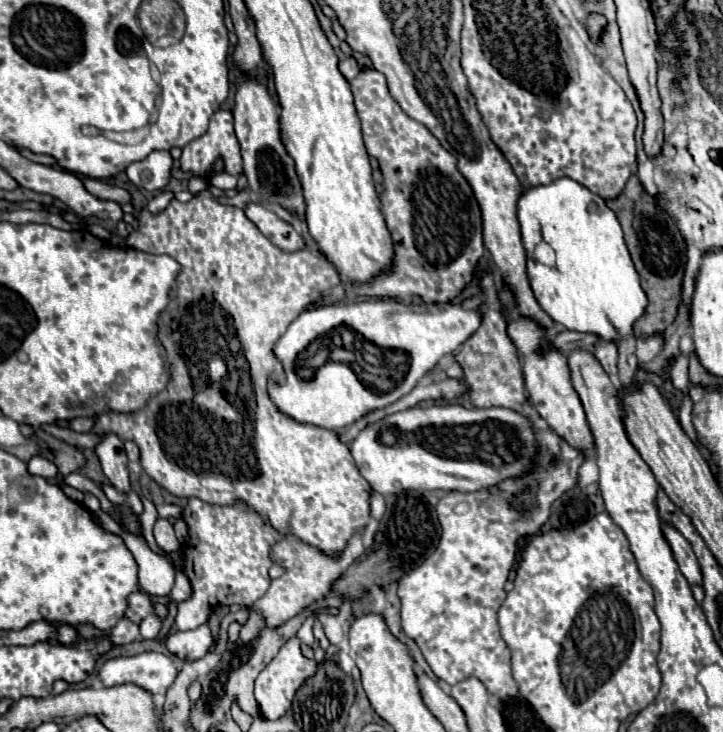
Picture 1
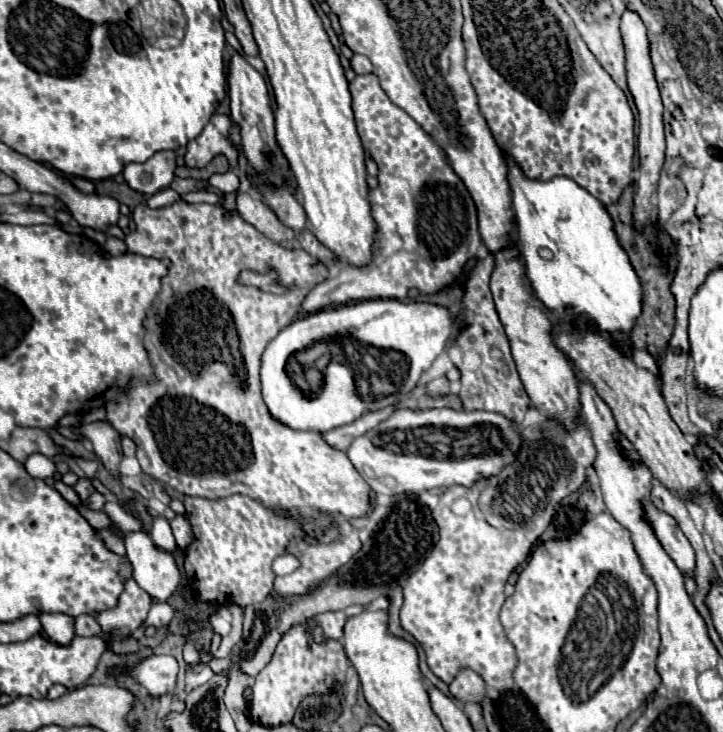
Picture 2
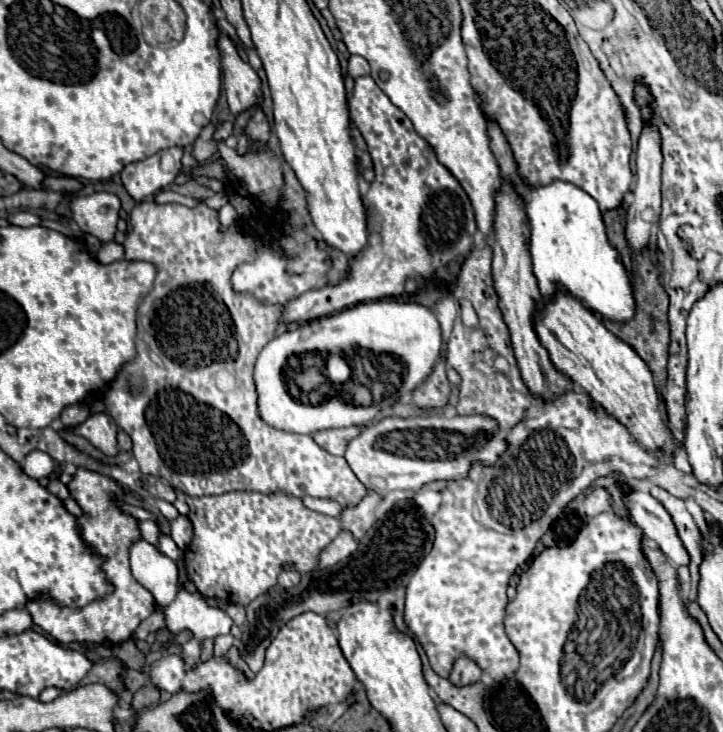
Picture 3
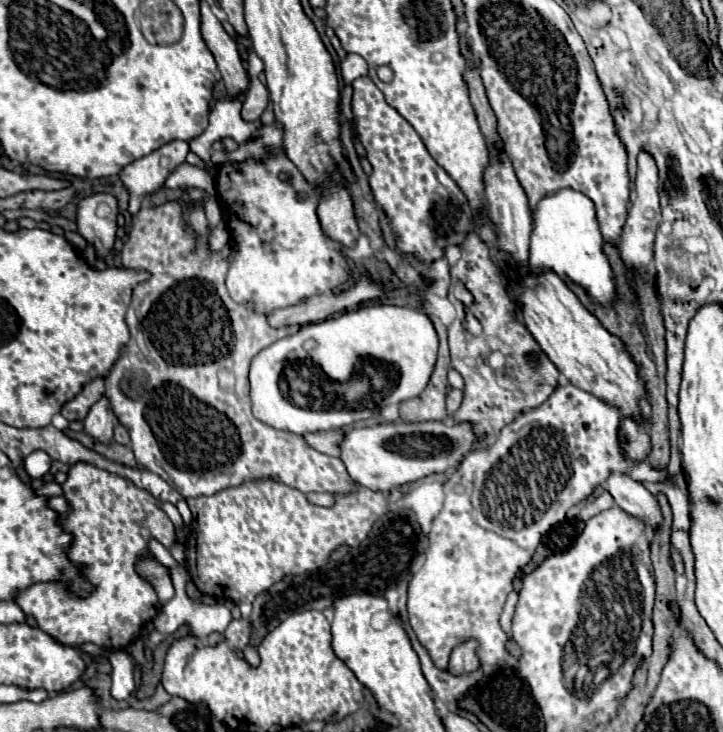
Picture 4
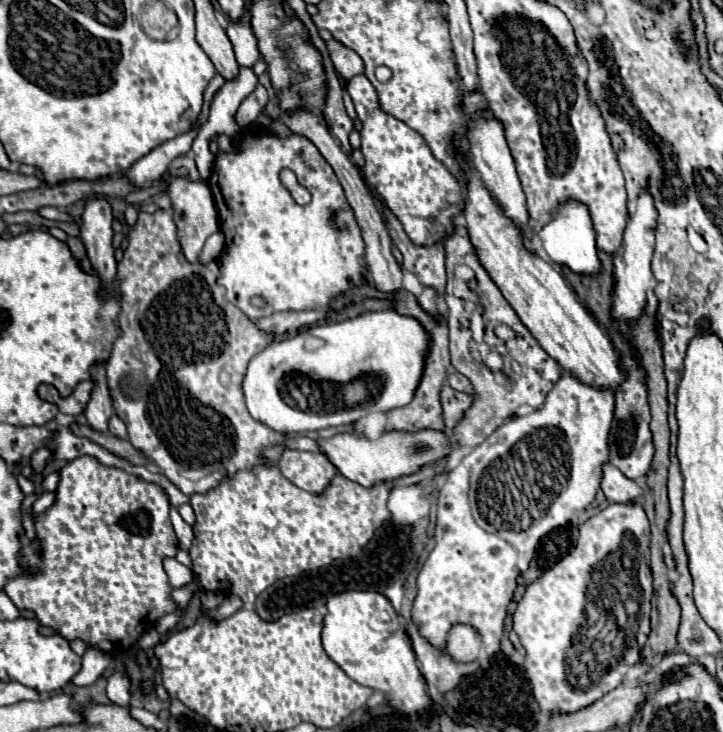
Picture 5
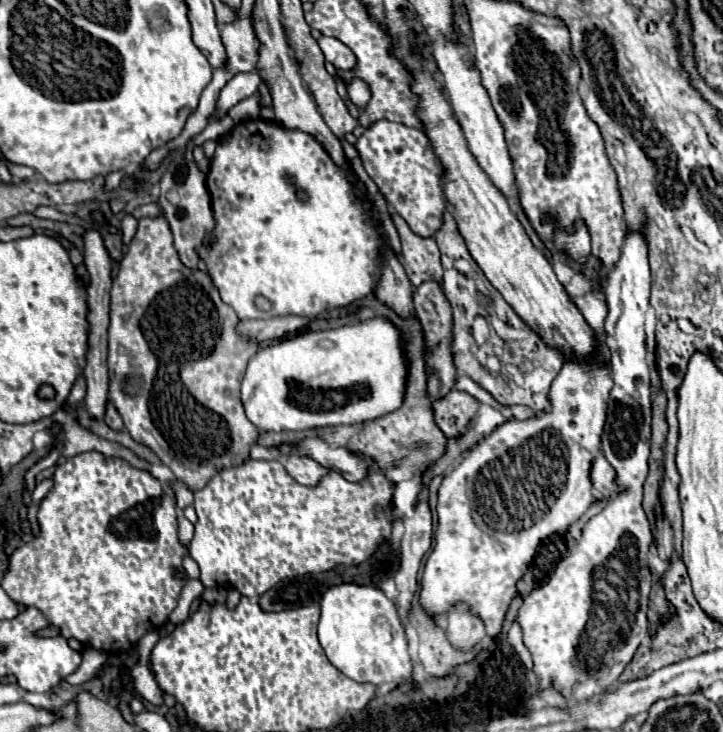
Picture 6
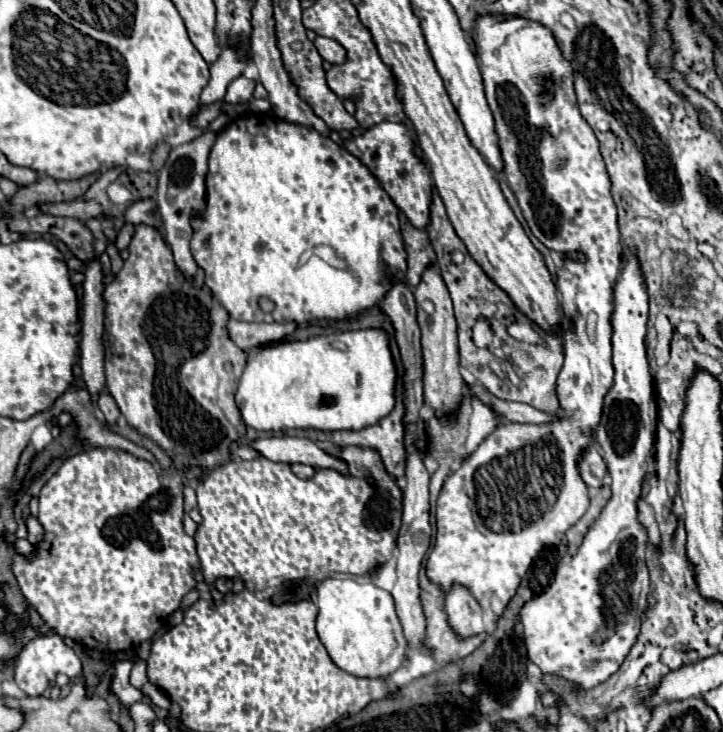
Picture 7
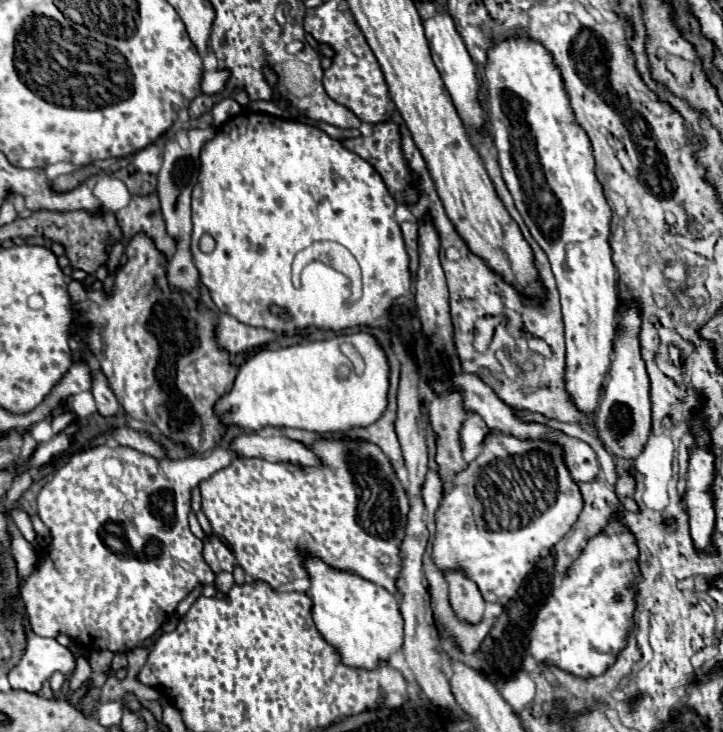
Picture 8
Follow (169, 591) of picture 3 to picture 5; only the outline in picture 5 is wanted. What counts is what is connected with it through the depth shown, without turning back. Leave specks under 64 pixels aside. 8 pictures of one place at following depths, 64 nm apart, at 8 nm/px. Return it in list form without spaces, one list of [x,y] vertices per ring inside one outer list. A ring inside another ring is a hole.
[[[192,581],[191,583],[180,589],[174,589],[172,591],[172,598],[179,605],[182,611],[186,611],[191,597],[198,590],[198,586],[194,581]]]

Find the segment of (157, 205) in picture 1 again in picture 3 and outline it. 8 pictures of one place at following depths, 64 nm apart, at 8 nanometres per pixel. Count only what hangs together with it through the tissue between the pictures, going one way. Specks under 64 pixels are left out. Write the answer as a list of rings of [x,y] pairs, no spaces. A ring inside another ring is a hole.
[[[168,190],[168,191],[162,191],[159,194],[157,194],[155,197],[155,202],[158,202],[160,204],[179,203],[188,206],[190,199],[176,192]]]

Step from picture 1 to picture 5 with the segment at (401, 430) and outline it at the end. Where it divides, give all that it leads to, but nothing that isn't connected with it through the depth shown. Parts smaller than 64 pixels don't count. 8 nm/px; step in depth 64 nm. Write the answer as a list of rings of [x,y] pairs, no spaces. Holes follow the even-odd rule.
[[[342,432],[332,438],[320,438],[316,440],[320,454],[324,454],[342,476],[346,476],[352,482],[358,482],[360,486],[372,486],[374,482],[390,482],[398,476],[406,476],[416,472],[420,466],[430,464],[446,454],[452,452],[452,440],[450,432],[386,432],[376,440],[368,440],[364,436],[356,436],[352,432]]]

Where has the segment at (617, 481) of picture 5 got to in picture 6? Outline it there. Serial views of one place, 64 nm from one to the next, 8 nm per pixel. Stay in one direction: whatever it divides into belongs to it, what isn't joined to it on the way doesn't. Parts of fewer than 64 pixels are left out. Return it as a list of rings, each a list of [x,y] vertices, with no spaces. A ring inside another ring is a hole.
[[[602,454],[592,460],[590,480],[592,480],[592,486],[598,492],[602,492],[606,498],[616,494],[616,490],[618,490],[616,484],[614,484],[614,468],[608,464],[608,460]]]

